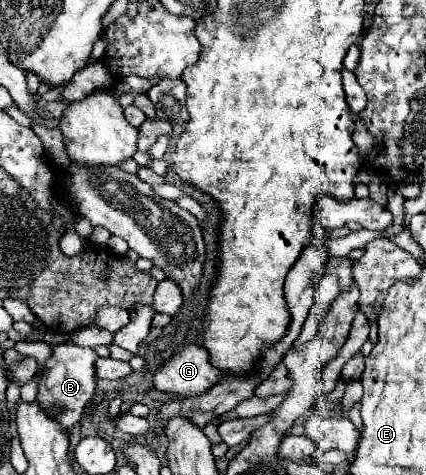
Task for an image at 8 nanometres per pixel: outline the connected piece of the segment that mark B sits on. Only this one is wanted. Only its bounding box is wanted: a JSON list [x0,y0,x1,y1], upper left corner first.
[37,342,99,434]

